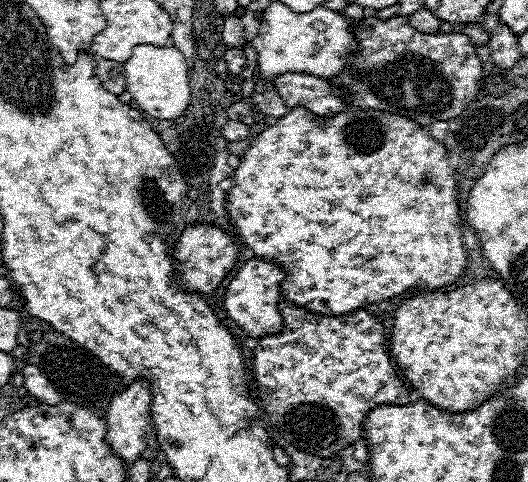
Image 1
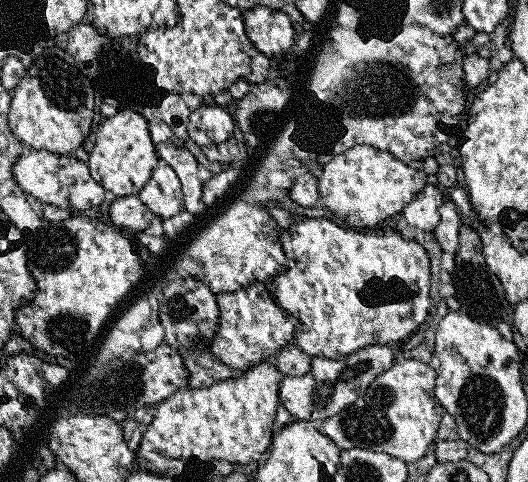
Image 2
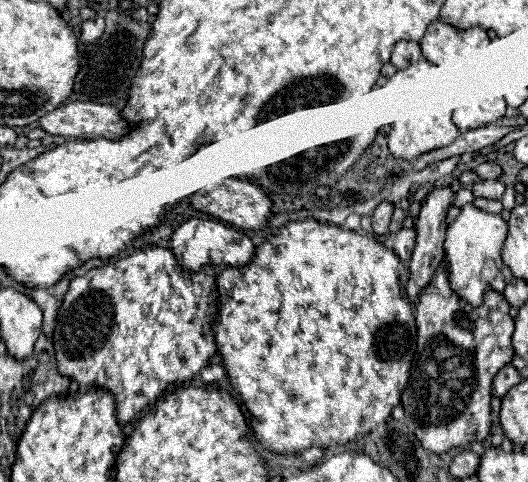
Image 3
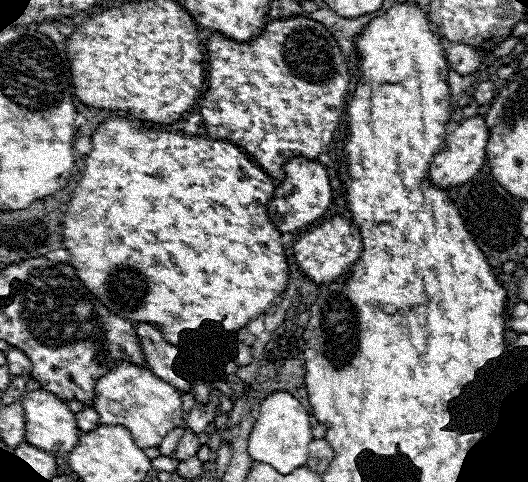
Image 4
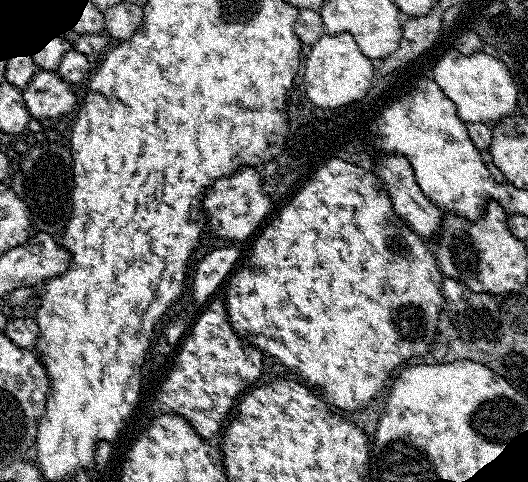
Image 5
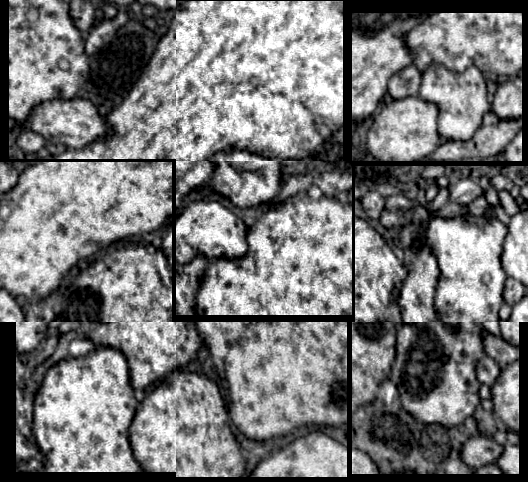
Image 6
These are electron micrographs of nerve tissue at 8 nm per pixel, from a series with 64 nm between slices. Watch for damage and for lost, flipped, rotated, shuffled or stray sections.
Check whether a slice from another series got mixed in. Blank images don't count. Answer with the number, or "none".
2

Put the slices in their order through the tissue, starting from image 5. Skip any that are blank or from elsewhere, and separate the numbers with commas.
5, 6, 1, 4, 3

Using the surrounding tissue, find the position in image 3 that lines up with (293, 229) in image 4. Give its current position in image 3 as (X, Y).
(243, 237)

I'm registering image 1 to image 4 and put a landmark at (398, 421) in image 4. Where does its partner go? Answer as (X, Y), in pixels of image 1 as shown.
(60, 147)

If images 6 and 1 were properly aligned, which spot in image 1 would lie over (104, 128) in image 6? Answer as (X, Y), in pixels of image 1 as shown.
(135, 396)

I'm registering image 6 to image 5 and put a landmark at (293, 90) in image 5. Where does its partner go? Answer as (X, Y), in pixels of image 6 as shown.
(356, 123)

